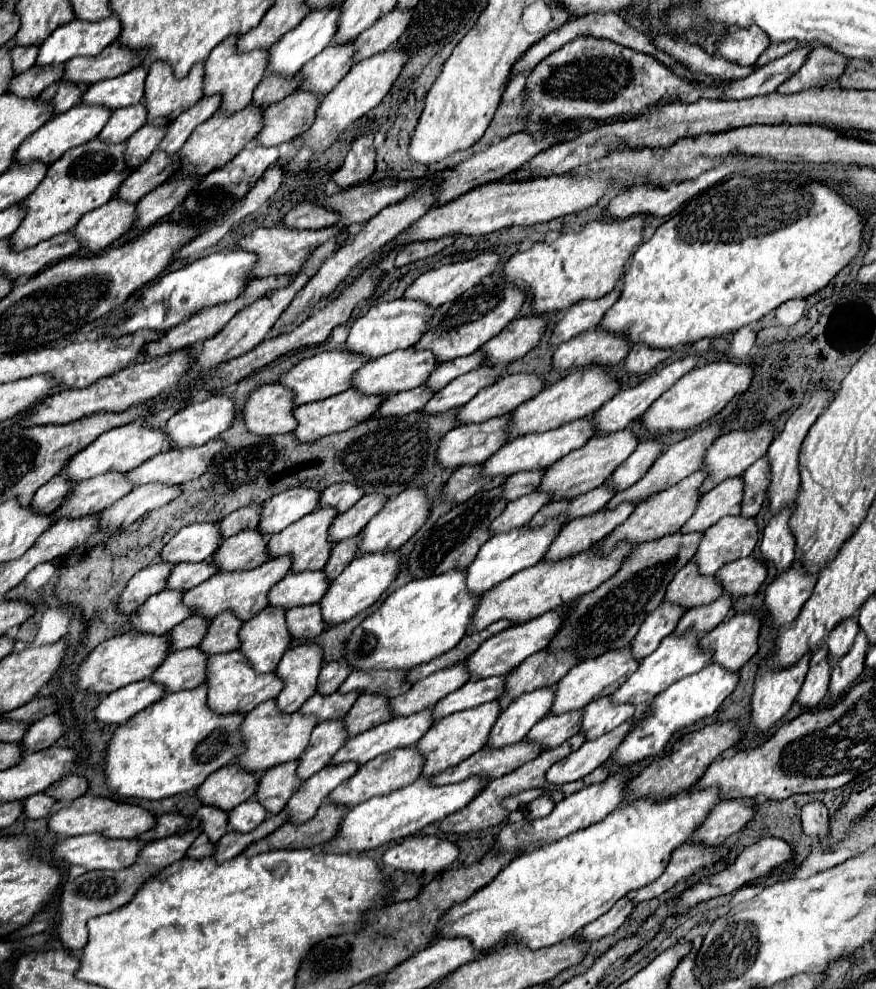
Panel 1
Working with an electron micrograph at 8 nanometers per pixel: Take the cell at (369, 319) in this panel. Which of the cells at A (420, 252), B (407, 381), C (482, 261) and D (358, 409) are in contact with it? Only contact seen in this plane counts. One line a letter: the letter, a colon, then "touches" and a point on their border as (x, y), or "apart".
A: apart
B: touches (390, 353)
C: touches (419, 301)
D: apart

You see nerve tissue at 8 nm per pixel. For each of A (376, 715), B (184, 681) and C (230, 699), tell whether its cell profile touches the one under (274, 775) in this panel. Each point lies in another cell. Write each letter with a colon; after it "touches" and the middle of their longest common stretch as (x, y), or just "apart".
A: apart
B: apart
C: apart

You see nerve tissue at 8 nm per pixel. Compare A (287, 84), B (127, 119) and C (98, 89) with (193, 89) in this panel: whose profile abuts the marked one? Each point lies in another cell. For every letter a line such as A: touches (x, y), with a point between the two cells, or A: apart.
A: apart
B: touches (145, 110)
C: touches (143, 83)

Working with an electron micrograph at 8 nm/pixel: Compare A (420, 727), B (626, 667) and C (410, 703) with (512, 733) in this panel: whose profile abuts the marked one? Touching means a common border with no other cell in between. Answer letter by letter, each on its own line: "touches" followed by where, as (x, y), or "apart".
A: apart
B: touches (552, 700)
C: apart

